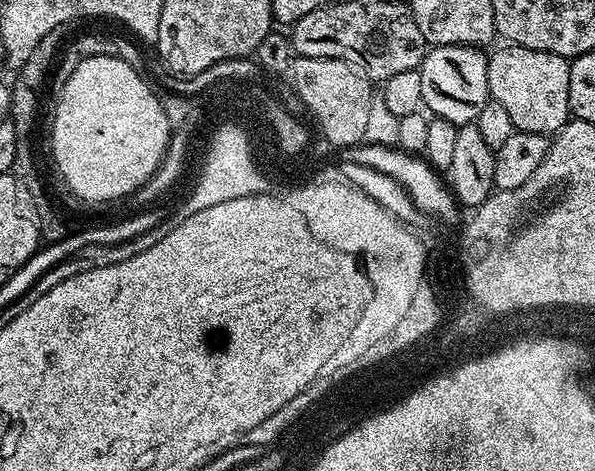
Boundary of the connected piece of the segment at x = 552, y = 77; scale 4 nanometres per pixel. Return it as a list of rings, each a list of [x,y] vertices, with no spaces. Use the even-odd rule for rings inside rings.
[[[510,44],[500,45],[500,50],[492,49],[487,59],[487,79],[489,80],[488,95],[497,104],[508,110],[516,130],[537,132],[554,136],[559,129],[572,117],[569,108],[569,68],[570,61],[553,52],[541,52],[524,46]]]

